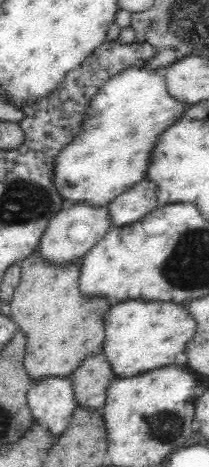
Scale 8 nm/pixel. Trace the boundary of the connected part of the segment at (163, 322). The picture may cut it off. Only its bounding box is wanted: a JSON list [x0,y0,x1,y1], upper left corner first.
[101,300,192,380]

